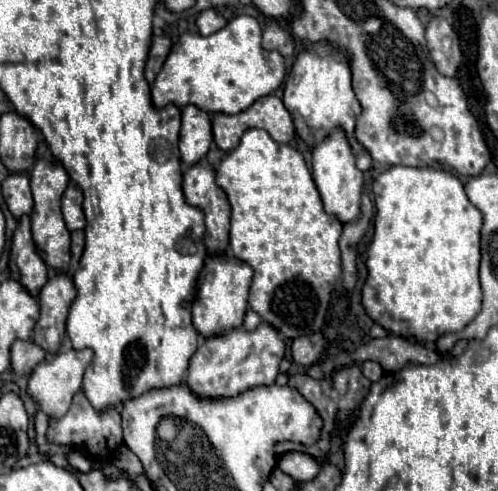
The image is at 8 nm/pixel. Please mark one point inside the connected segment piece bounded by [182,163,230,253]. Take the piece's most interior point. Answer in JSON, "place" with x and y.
{"place":[200,188]}

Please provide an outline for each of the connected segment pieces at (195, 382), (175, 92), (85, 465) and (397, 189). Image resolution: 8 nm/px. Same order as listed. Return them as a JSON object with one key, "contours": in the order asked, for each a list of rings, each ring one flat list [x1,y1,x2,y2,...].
{"contours":[[[264,321,254,329,230,329,222,335,202,339,188,365,186,383,202,397,234,397,254,385,272,385,280,373,280,361,286,353,286,343,278,329]],[[240,15,228,21,228,25,222,27,218,33,206,35,206,37,200,33,184,33,178,39,178,43,172,47,160,73,156,75,156,81,152,87,152,101,156,107,164,107,168,103,184,107,192,103,208,113,230,113,232,115,232,113,246,111,258,97,274,93,282,85,284,77,286,77,284,57,278,51,266,51,262,47,260,23,254,17]],[[72,451,68,457,69,464,82,472,88,472,93,466,93,459,81,451]],[[398,165,380,173,372,191,376,197,376,217,366,261,368,279,362,289,366,313,394,335,414,335,420,341,436,341,444,333,462,331,480,313,482,303,478,281,482,213,468,201,462,181,442,167]]]}

